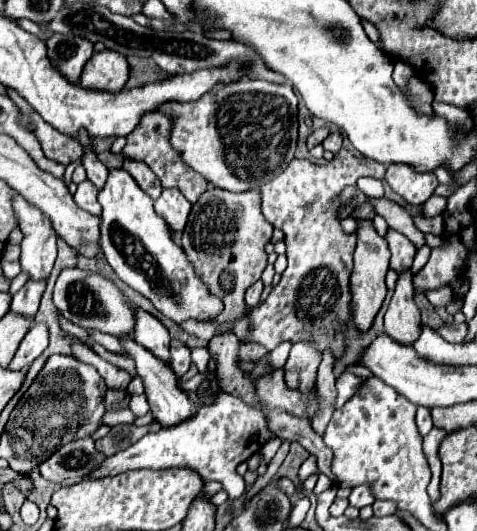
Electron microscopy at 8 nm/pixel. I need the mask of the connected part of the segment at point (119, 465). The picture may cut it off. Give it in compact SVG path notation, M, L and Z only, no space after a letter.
M220 392L216 402L212 406L202 406L198 414L178 426L162 428L158 432L150 432L142 436L136 444L132 444L126 450L120 450L114 456L108 456L102 464L98 464L96 470L92 470L90 478L100 480L106 476L116 476L128 470L140 470L140 468L192 468L196 470L206 482L218 480L222 482L224 490L232 500L240 498L244 494L244 478L238 476L236 466L250 458L262 444L268 442L272 432L266 428L266 416L260 414L260 410L250 408L240 398Z

